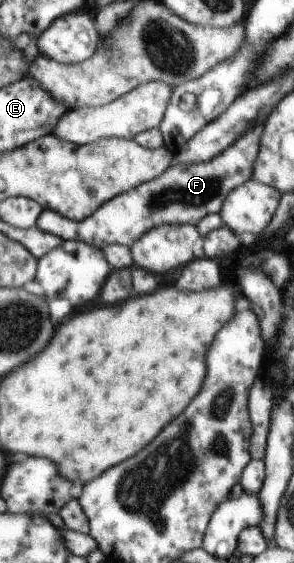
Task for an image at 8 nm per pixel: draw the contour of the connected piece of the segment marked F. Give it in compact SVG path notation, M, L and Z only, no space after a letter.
M265 120L259 122L247 134L239 136L231 146L209 162L172 164L163 174L104 202L91 216L83 220L69 220L59 212L44 210L36 225L43 232L59 236L65 242L85 242L100 249L104 249L108 244L133 246L145 232L163 224L196 226L209 213L219 215L227 194L252 178L263 130Z

